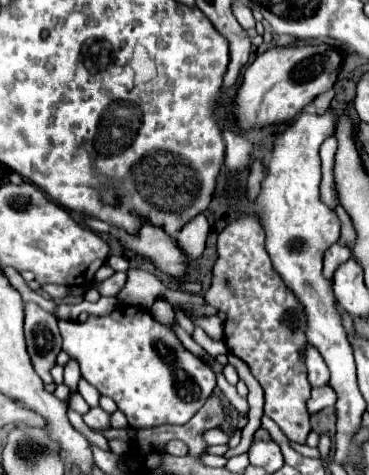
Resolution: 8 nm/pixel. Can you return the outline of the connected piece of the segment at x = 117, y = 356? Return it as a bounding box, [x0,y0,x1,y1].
[60,308,216,428]

